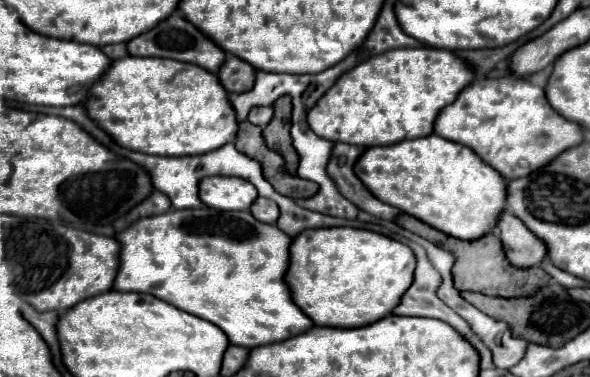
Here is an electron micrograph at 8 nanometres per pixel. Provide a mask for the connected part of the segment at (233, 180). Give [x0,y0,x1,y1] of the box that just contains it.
[198,177,258,211]

